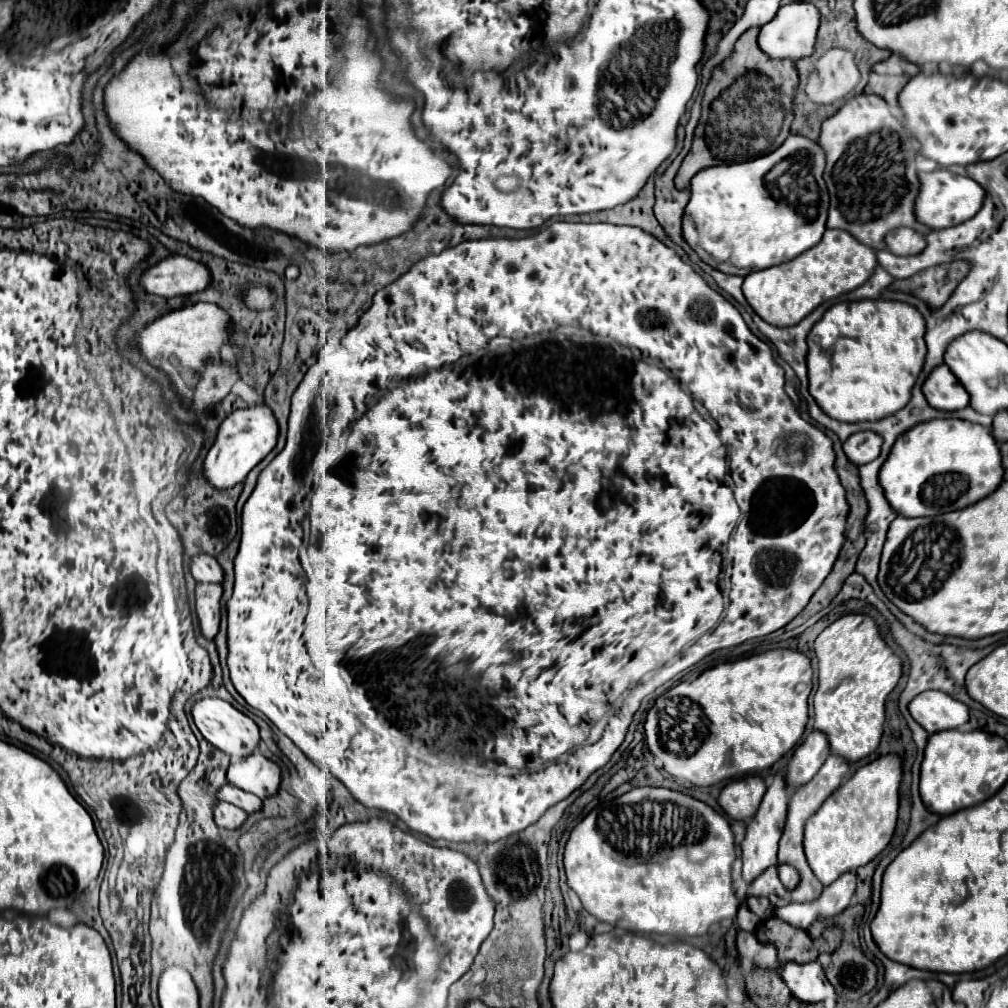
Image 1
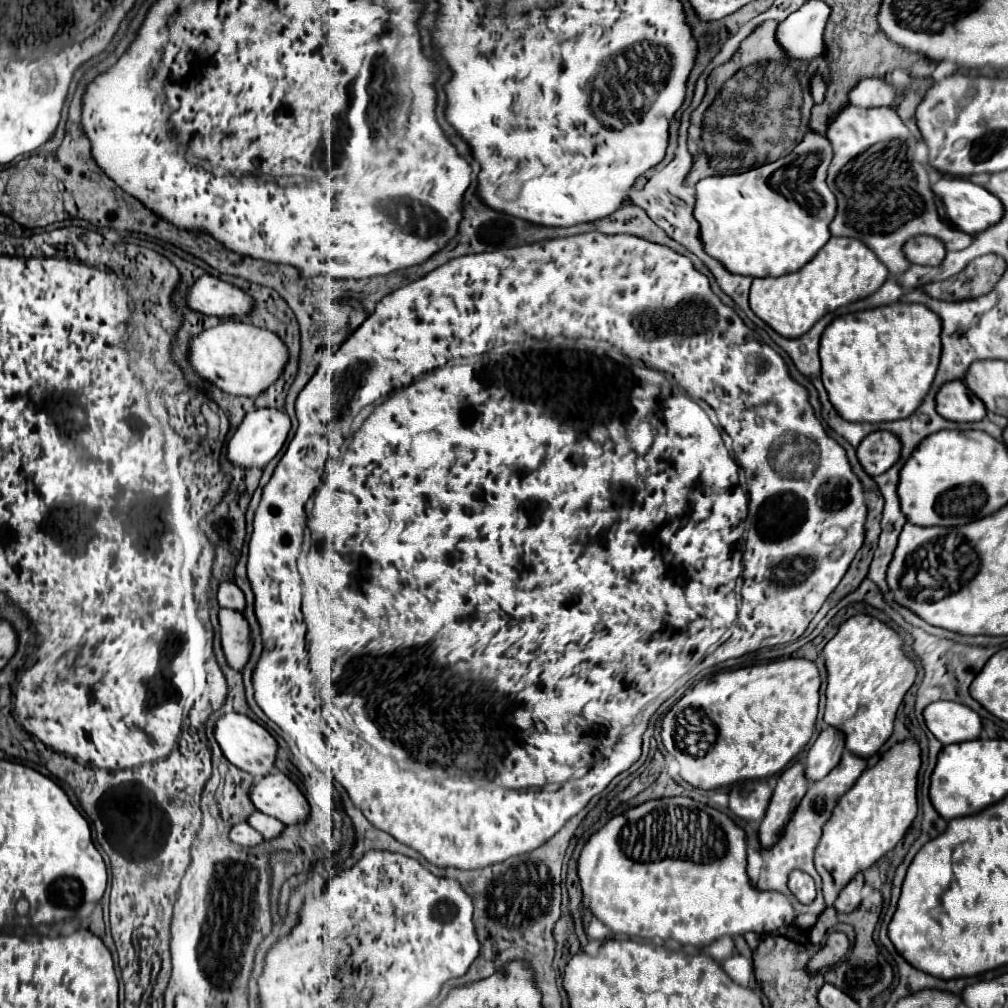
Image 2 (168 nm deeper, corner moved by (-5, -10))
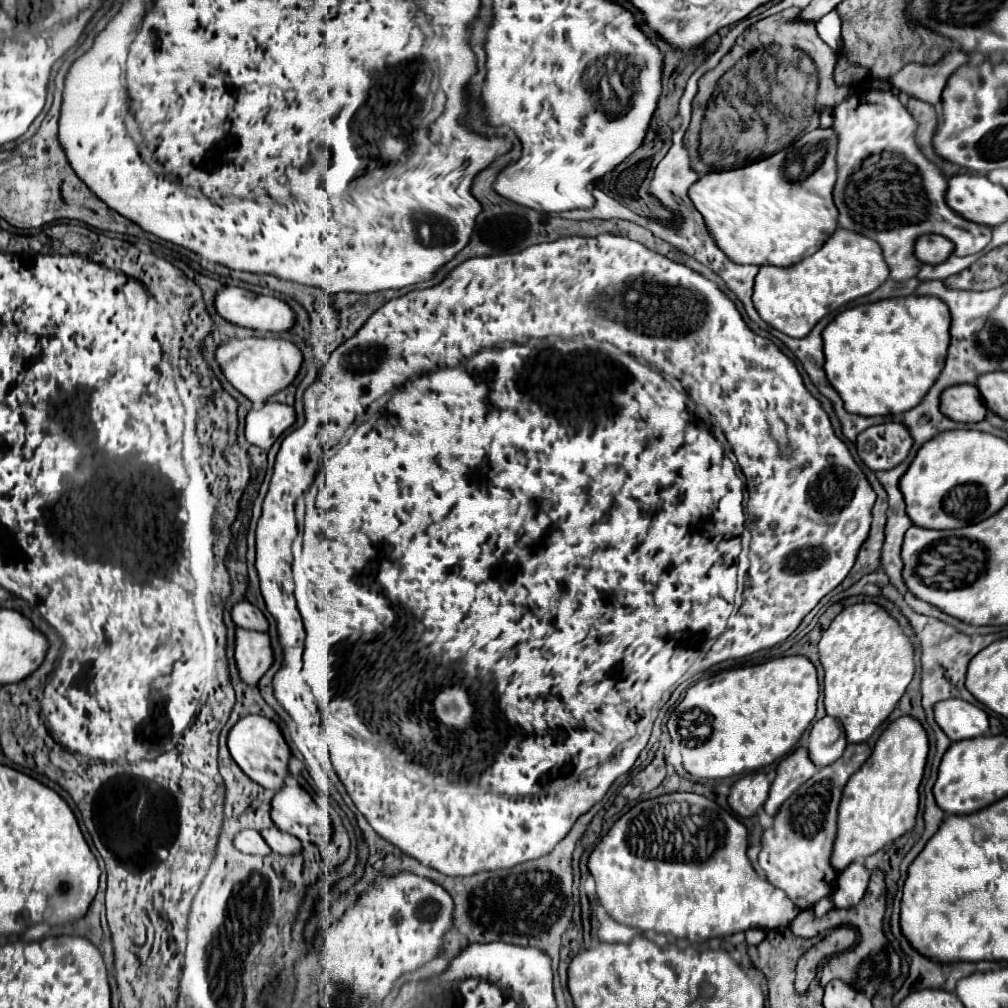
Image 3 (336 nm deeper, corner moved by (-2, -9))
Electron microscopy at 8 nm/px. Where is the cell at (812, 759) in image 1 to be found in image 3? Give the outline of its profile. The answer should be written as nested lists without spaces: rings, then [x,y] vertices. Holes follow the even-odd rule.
[[[825,716],[813,724],[809,734],[809,756],[819,768],[835,762],[843,754],[845,746],[845,734],[835,718]]]

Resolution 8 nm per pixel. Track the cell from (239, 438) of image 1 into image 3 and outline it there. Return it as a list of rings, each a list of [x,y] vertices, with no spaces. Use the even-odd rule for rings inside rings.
[[[267,402],[259,410],[247,414],[245,436],[251,444],[269,450],[273,442],[295,422],[295,408],[279,402]]]

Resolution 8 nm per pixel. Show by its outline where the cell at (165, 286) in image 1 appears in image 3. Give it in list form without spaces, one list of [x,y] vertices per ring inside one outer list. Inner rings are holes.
[[[227,286],[215,296],[217,312],[243,328],[257,332],[289,332],[295,326],[295,312],[279,298],[259,296],[245,288]]]

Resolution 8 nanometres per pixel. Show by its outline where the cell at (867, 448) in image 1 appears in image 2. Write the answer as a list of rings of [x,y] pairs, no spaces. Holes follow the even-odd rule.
[[[886,431],[870,433],[858,445],[856,457],[860,465],[866,469],[866,473],[870,473],[870,477],[882,475],[900,457],[900,441]]]

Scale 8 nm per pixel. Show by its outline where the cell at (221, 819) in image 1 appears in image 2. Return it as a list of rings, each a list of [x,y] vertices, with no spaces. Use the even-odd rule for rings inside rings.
[[[242,821],[230,829],[230,839],[244,847],[252,847],[252,845],[258,845],[264,841],[264,837],[256,829],[252,829],[246,821]]]

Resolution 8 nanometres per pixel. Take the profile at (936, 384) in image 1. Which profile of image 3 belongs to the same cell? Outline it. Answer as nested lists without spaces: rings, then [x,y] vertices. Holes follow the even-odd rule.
[[[961,384],[941,394],[941,412],[955,422],[975,424],[985,418],[987,408],[975,384]]]

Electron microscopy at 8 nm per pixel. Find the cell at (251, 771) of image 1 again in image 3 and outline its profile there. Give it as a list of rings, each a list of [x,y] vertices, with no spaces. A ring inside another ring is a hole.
[[[283,786],[273,800],[271,818],[281,832],[293,834],[311,844],[329,844],[333,824],[325,810],[301,786]]]

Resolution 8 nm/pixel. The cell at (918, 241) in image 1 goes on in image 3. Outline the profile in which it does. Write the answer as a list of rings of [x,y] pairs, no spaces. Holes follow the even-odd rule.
[[[925,234],[915,244],[915,256],[923,264],[939,264],[953,254],[953,248],[955,244],[949,238],[941,234]]]

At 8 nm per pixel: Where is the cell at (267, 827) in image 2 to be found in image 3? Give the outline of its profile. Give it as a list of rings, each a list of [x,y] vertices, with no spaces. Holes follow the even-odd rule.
[[[269,828],[263,830],[261,836],[265,838],[265,842],[269,844],[269,848],[281,856],[295,856],[301,852],[301,842],[291,836],[291,834],[283,834],[279,832],[279,828]]]

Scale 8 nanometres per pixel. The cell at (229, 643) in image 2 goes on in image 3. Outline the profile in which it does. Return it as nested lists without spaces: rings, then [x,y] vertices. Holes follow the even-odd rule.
[[[237,628],[235,660],[237,660],[241,680],[257,688],[259,680],[265,676],[265,672],[273,664],[273,650],[271,650],[269,636],[263,632]]]

